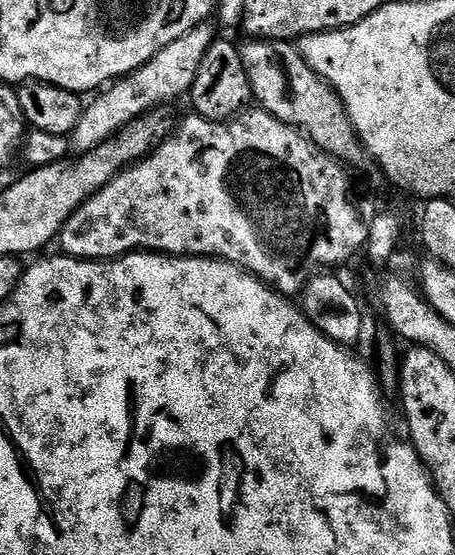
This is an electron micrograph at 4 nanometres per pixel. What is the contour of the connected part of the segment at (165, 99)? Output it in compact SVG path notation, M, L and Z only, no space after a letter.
M201 25L190 33L178 37L178 41L162 49L150 62L145 63L137 71L117 78L111 86L101 90L95 96L97 99L85 106L78 125L72 130L70 142L76 153L94 151L100 143L119 134L129 122L141 118L152 108L171 104L174 101L171 99L176 99L179 95L187 96L192 90L192 82L198 73L198 65L210 42L208 29L207 26Z

